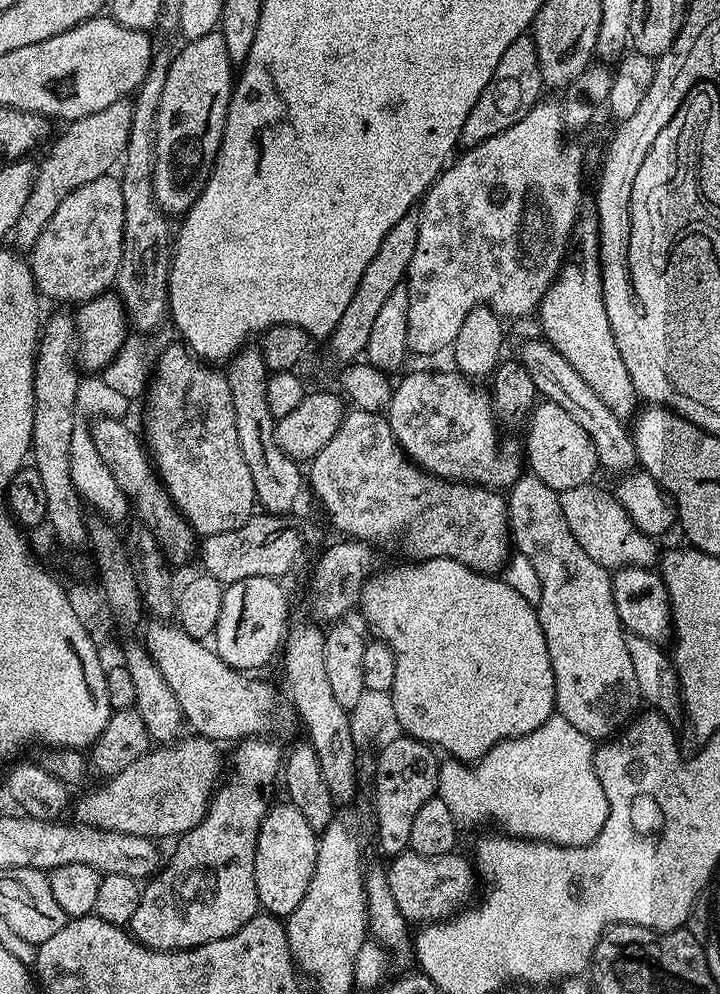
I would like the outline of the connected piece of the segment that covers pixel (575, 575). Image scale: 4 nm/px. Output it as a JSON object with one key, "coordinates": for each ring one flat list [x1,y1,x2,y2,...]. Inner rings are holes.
{"coordinates":[[521,475,510,495,506,503,511,543,534,565,534,580,540,583,538,615,554,670,556,712,592,741,607,741,637,715,642,704,634,665,626,650,624,624,614,606,609,569,598,566,578,546,570,526,566,526,560,493,546,486,542,478]]}

